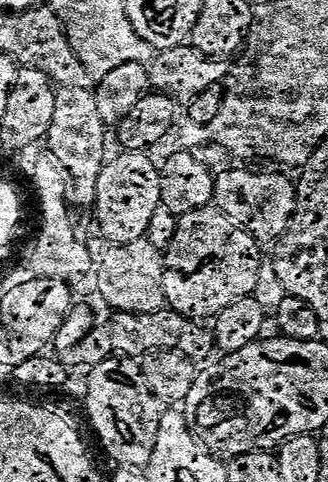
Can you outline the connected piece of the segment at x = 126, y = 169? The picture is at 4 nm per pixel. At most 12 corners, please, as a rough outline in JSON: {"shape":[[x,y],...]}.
{"shape":[[142,151],[102,166],[98,225],[111,246],[143,240],[162,174]]}

